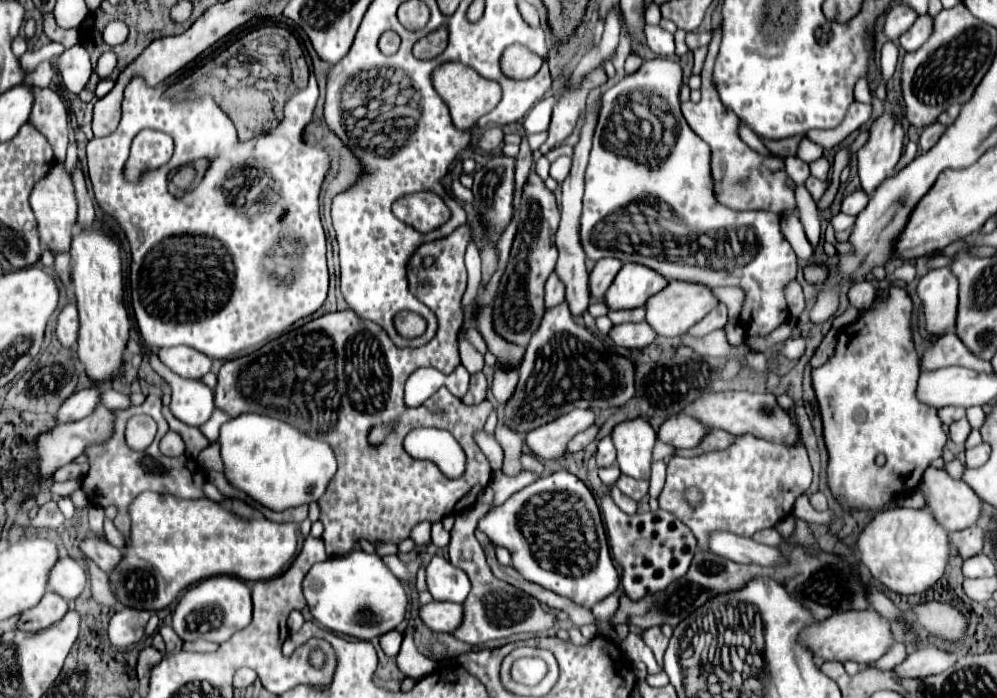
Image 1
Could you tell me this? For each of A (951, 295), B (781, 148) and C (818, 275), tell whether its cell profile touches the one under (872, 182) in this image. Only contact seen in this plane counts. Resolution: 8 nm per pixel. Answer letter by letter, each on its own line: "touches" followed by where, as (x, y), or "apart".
A: apart
B: apart
C: apart

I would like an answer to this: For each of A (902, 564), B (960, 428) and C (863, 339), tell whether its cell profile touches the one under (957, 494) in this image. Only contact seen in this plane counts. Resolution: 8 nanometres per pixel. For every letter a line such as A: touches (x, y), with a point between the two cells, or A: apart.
A: touches (937, 520)
B: apart
C: touches (923, 473)

